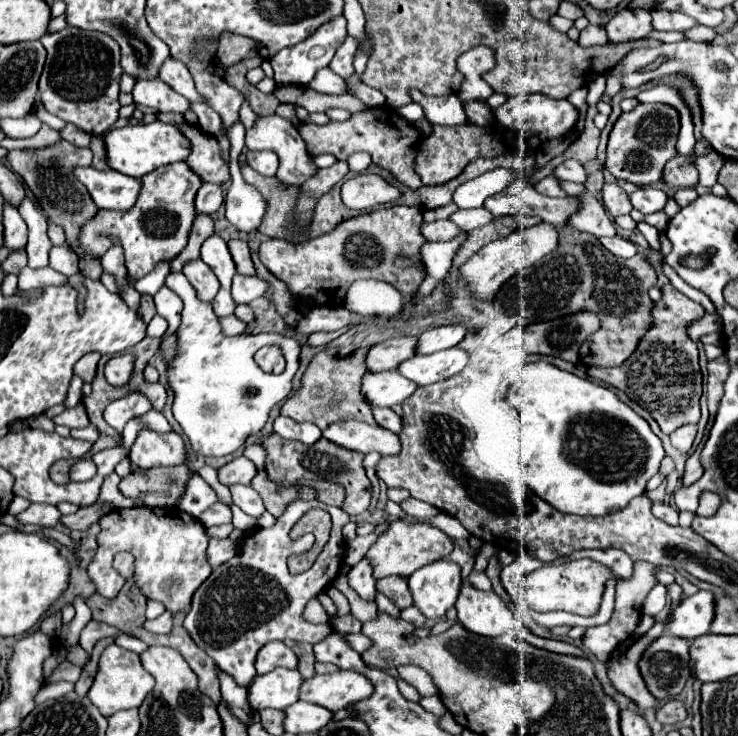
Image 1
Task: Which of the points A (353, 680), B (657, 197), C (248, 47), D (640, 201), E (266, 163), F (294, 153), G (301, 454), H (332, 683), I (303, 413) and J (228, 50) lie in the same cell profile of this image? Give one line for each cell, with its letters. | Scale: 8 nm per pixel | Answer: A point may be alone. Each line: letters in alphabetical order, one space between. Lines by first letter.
A H
B D
C J
E
F
G
I

